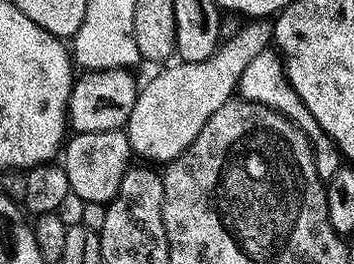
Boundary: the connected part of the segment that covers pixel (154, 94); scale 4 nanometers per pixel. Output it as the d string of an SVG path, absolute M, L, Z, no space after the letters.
M256 17L239 26L234 35L222 41L211 58L203 62L177 62L164 67L138 91L125 133L130 151L137 157L168 163L182 153L198 136L207 118L219 110L238 89L248 63L272 45L273 20Z

